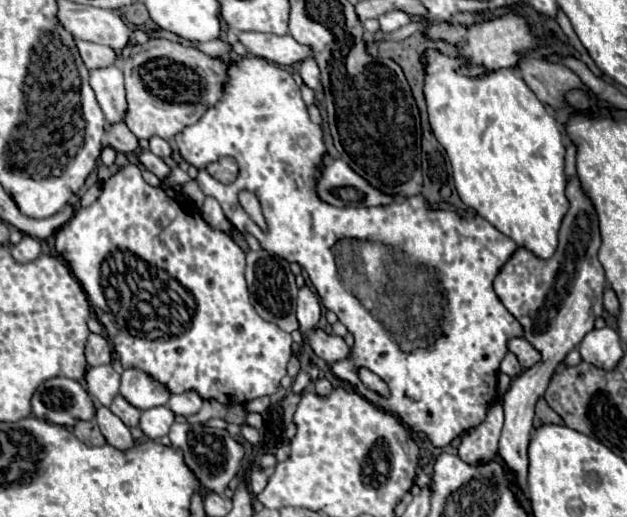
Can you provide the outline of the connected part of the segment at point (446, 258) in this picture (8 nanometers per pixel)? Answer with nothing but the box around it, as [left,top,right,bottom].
[175,57,523,447]

